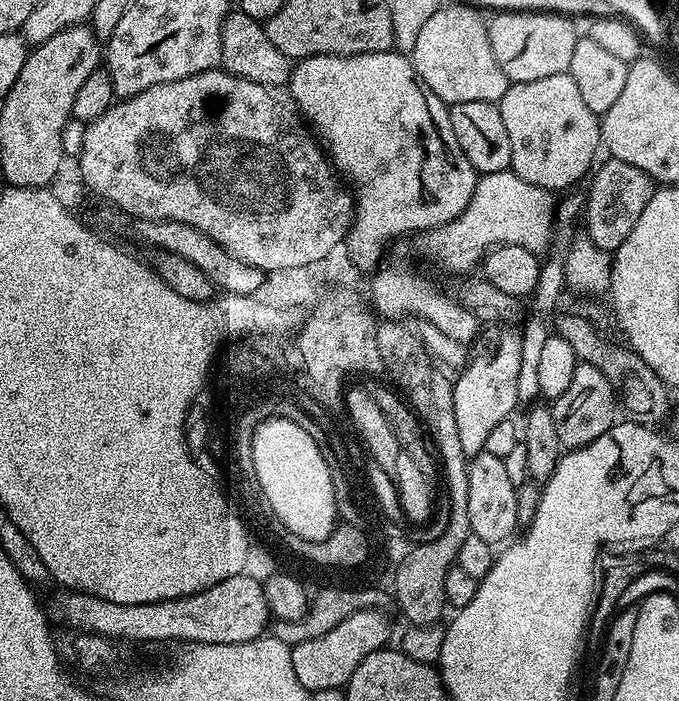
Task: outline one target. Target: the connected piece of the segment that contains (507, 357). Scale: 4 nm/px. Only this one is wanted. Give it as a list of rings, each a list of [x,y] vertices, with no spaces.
[[[488,326],[471,341],[467,364],[453,383],[454,417],[459,441],[468,458],[484,451],[486,437],[498,422],[509,419],[518,408],[518,369],[522,366],[521,329],[516,326]]]

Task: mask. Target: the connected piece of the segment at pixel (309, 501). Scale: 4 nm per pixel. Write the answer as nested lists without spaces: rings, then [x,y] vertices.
[[[265,419],[255,425],[252,457],[258,491],[268,499],[281,529],[293,532],[299,540],[327,538],[338,524],[334,486],[326,461],[310,435],[290,420]]]

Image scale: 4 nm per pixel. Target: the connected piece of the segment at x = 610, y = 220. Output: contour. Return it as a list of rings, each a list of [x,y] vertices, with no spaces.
[[[605,159],[605,164],[591,173],[592,185],[588,188],[588,200],[586,196],[583,205],[582,224],[588,227],[586,238],[598,250],[614,254],[630,238],[630,230],[634,230],[634,222],[642,218],[642,210],[646,210],[646,202],[650,202],[654,191],[654,182],[638,166],[630,166],[630,162]]]

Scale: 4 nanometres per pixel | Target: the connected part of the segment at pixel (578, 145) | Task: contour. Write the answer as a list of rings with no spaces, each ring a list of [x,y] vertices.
[[[567,72],[550,74],[550,78],[538,78],[534,82],[509,83],[506,94],[498,103],[502,123],[506,126],[506,135],[510,137],[510,158],[512,159],[510,170],[518,178],[530,182],[530,186],[538,186],[556,194],[559,193],[559,188],[575,189],[572,187],[584,175],[585,179],[593,171],[597,163],[596,151],[601,151],[602,148],[601,117],[594,110],[590,110],[590,106],[586,106],[586,101],[582,99],[574,78]]]

